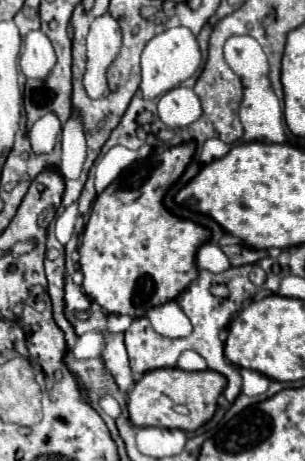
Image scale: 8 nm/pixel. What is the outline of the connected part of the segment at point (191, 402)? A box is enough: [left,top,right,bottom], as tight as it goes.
[126,369,226,431]

